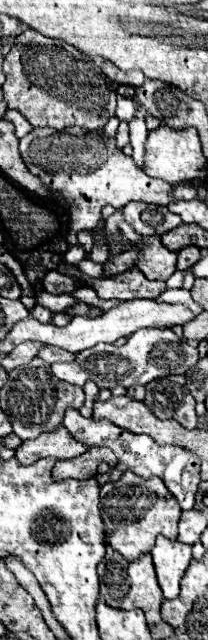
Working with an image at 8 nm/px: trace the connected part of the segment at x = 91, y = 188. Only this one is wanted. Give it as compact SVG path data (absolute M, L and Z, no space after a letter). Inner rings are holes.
M76 126L66 130L34 128L20 140L20 154L34 176L38 176L52 190L62 192L68 200L72 208L70 230L66 236L68 248L78 244L76 234L80 230L98 226L102 220L100 212L106 204L124 208L132 200L160 206L176 202L172 196L172 184L146 176L140 168L136 168L136 162L116 146L116 140L106 138L102 132L88 132Z

